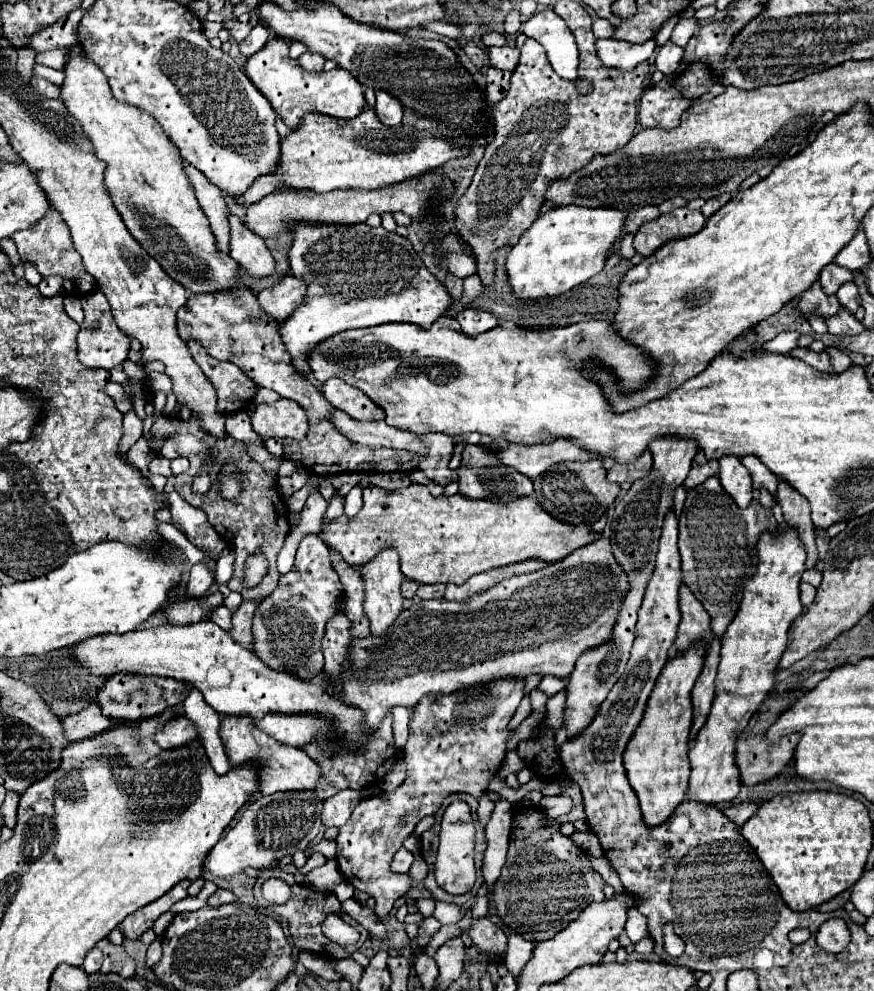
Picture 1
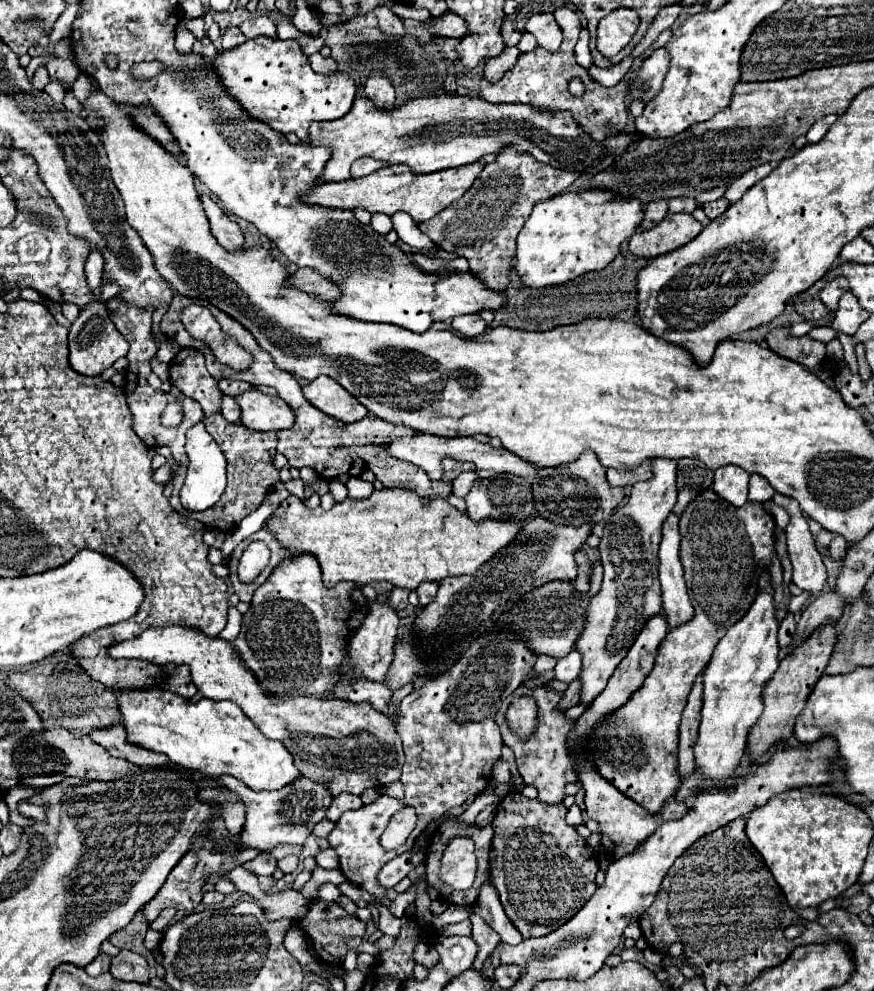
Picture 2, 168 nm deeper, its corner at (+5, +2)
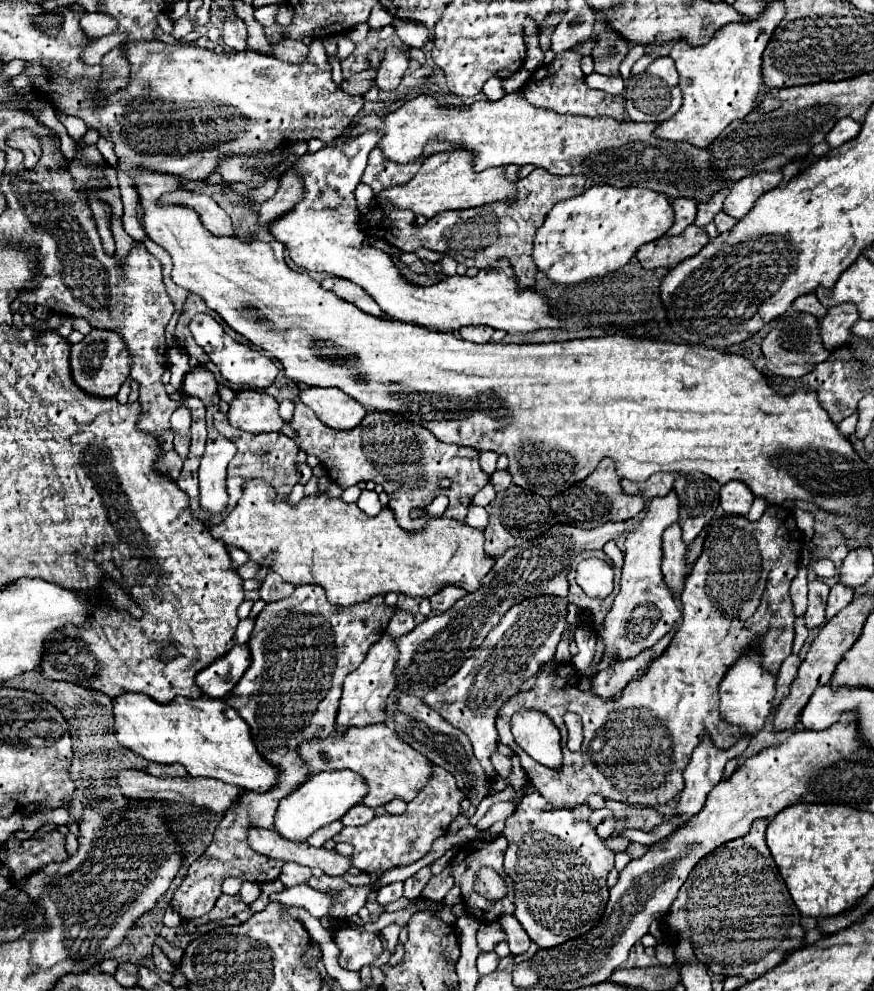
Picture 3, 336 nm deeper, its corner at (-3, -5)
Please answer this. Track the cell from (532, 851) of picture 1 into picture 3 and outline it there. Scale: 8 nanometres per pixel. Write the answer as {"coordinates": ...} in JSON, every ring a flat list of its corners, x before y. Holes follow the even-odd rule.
{"coordinates":[[533,787,519,801,515,813,507,819,503,835,509,841,505,851,505,873,513,881,513,903,515,917,527,931,531,941,543,949,557,947,573,937,589,931,603,915,609,889,605,885,609,871,613,869,615,853,603,845,603,839,587,823,591,809,587,805,577,805,575,809,555,809,547,803]]}

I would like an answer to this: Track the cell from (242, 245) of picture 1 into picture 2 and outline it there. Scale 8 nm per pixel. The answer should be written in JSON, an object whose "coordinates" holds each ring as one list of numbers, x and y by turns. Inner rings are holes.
{"coordinates":[[199,194,201,198,201,204,205,208,205,214,209,218,209,224,211,224,211,234,219,240,219,244,223,248,227,248,229,252,235,252,235,250,241,250,245,246,245,238,239,230,239,226,207,196,207,194]]}

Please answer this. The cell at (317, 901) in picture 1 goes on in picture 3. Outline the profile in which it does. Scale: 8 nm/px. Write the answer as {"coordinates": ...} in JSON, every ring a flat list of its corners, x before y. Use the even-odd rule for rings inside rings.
{"coordinates":[[341,923,335,933,333,941,339,947,339,965,349,971,359,971,363,965,373,963,383,947,377,933,361,931,357,927,351,927,349,923]]}

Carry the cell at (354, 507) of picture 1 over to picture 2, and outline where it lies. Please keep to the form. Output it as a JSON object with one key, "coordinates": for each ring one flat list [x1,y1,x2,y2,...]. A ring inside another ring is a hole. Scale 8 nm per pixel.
{"coordinates":[[359,476,349,478,347,488,349,488,349,498,369,498,373,494,373,484,367,480,361,480]]}

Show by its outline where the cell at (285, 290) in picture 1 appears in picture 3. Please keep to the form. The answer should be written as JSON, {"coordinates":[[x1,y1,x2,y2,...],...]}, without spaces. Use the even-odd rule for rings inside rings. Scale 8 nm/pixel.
{"coordinates":[[325,277,325,279,321,281,321,287,333,291,337,297,341,297,341,299,353,303,355,307,359,307,361,311,365,311,365,313,369,313,369,315,377,315,377,317,383,315,381,309,379,309,379,305,377,305,377,303,375,303,359,285,347,281,347,279]]}

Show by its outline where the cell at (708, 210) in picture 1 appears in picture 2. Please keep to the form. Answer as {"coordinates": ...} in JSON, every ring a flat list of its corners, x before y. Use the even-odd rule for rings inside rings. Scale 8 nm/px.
{"coordinates":[[719,198,719,200,713,200,713,202,705,204,703,210,705,210,709,220,715,220,715,218,719,218,727,210,727,206,729,206,729,202,725,202,725,198]]}

